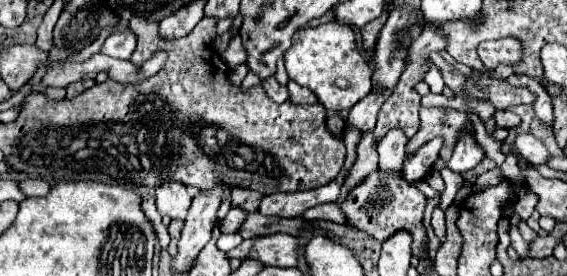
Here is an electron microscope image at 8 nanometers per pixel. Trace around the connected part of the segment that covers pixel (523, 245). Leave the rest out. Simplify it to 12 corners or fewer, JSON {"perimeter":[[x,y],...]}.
{"perimeter":[[510,226],[512,246],[520,258],[528,258],[530,242],[520,236],[516,226]]}

